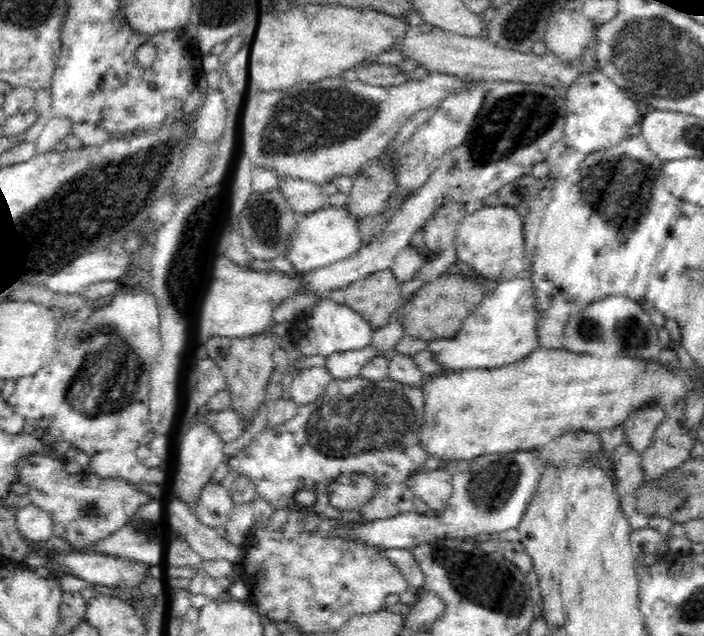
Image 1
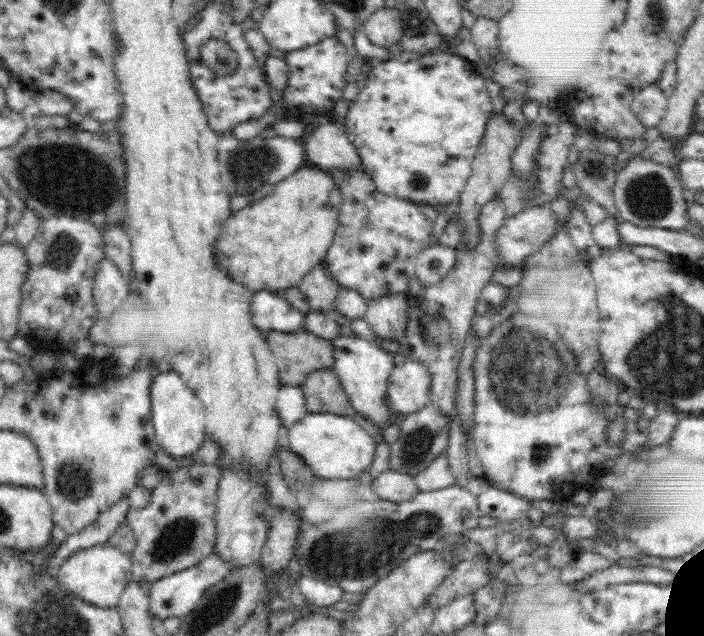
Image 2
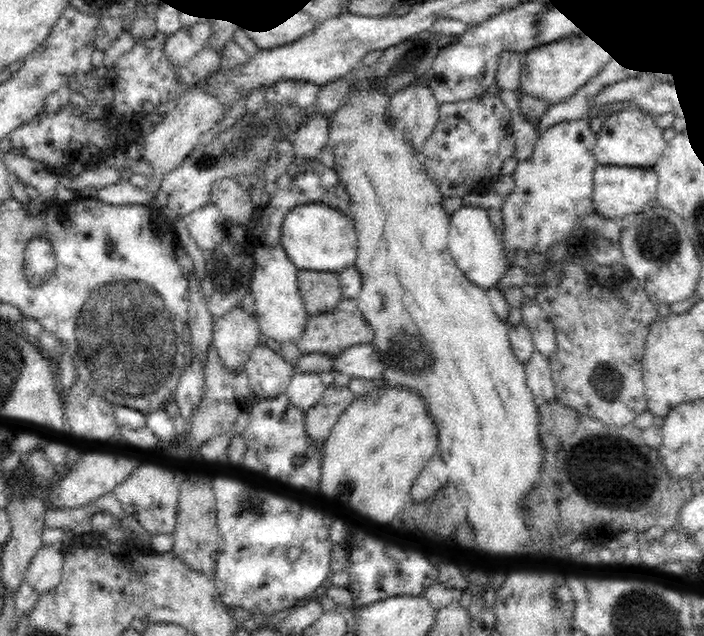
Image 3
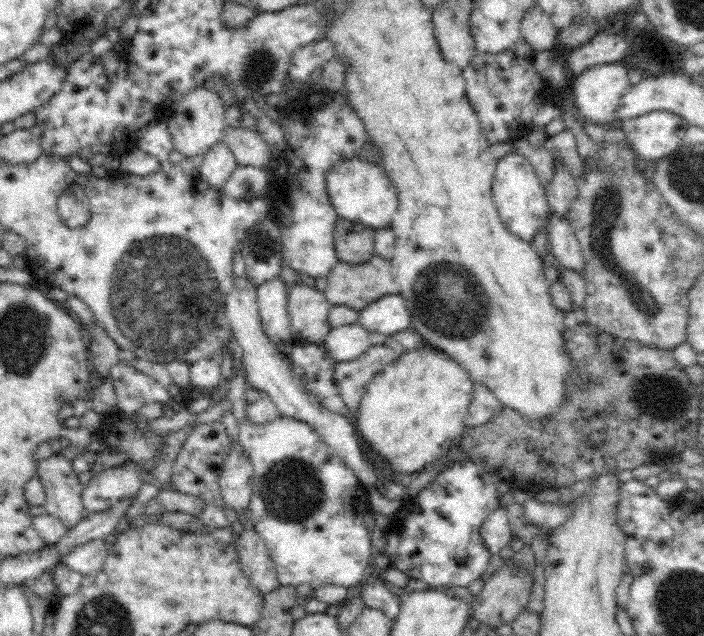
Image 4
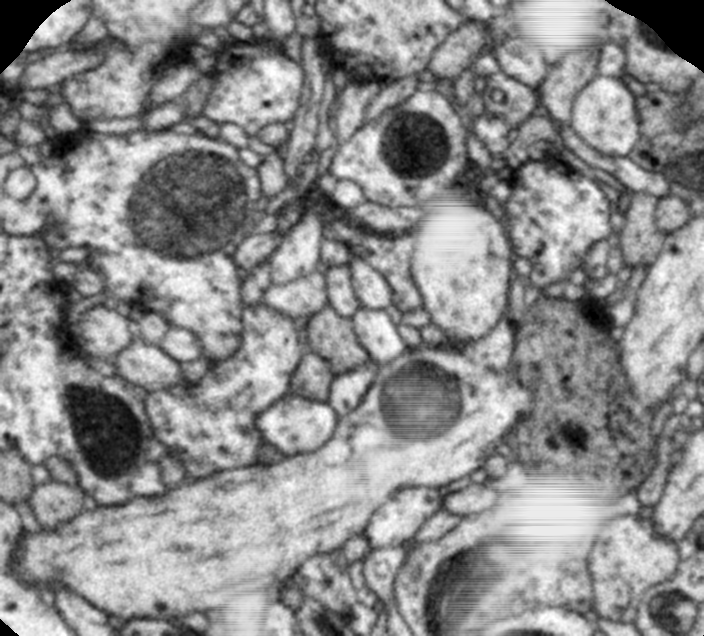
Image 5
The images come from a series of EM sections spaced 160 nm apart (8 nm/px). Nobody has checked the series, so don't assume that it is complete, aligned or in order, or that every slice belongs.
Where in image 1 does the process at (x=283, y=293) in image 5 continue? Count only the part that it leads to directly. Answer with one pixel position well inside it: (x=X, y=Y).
(x=309, y=384)

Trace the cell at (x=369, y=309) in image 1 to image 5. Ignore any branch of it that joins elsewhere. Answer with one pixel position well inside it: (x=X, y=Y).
(x=313, y=380)

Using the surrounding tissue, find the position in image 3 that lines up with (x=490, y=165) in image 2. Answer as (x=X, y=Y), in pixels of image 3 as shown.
(x=200, y=497)

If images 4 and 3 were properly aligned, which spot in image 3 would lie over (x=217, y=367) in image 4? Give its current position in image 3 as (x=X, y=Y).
(x=169, y=418)

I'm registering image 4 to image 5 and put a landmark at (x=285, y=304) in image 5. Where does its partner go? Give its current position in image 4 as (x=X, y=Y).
(x=287, y=278)

